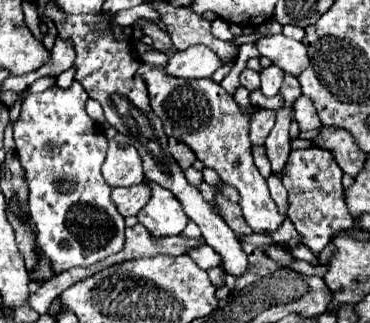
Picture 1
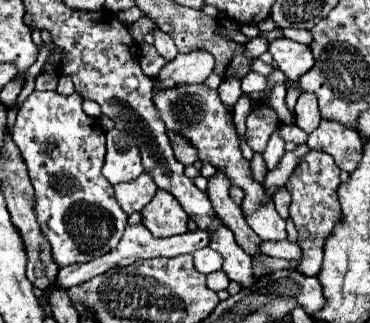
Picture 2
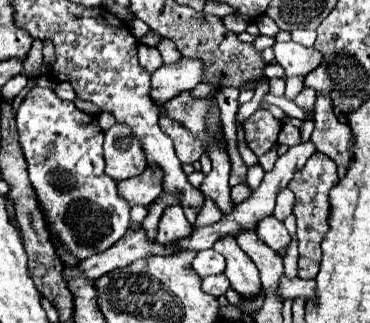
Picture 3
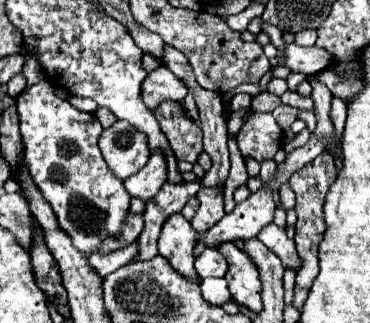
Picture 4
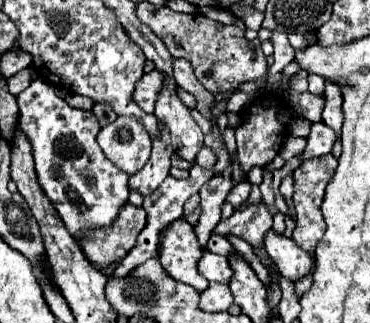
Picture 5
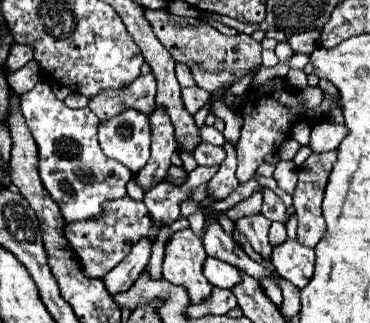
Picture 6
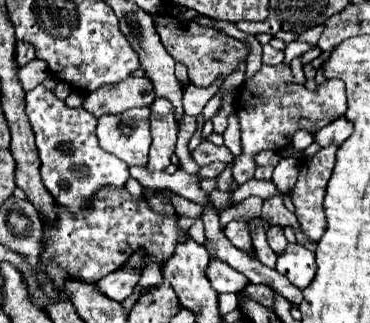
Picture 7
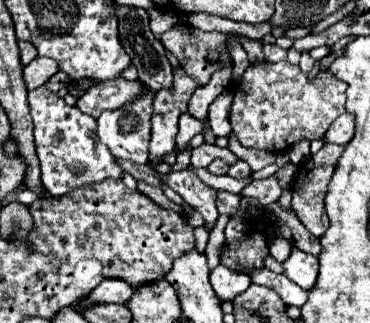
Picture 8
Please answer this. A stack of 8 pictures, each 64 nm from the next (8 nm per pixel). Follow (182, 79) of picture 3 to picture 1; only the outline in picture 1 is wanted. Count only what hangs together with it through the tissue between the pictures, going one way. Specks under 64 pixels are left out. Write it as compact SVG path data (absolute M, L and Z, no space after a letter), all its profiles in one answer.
M192 46L176 52L166 66L166 72L180 78L210 78L224 62L204 46Z

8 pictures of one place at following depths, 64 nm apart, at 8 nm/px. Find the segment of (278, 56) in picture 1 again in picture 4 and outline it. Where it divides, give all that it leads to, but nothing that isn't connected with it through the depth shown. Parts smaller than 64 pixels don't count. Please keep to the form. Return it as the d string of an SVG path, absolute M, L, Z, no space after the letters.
M286 44L282 54L282 62L286 68L290 68L290 72L302 72L306 76L318 74L332 62L330 54L316 46L302 48L298 44Z

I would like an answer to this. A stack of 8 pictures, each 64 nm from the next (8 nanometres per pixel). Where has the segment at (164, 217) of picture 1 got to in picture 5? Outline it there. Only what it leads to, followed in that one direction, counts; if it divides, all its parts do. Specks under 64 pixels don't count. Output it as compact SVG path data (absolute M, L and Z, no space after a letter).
M184 218L174 220L164 228L158 258L172 278L194 286L198 292L202 292L208 286L208 280L200 276L196 268L198 260L202 258L202 248L198 244L192 224Z

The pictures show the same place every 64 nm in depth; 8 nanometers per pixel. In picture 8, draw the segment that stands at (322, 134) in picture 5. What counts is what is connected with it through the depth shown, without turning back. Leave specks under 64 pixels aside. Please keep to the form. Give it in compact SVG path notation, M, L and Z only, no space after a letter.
M342 114L338 120L332 122L328 132L324 134L324 142L334 142L334 144L348 144L354 136L354 118L352 114Z

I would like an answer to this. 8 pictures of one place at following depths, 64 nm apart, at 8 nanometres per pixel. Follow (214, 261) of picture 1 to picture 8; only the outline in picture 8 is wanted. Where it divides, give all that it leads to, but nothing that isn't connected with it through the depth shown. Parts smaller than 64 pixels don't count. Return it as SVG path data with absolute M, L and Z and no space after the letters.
M218 264L210 272L210 284L220 300L234 300L234 296L250 286L250 276L244 272L232 272L232 268L224 268L222 264Z

